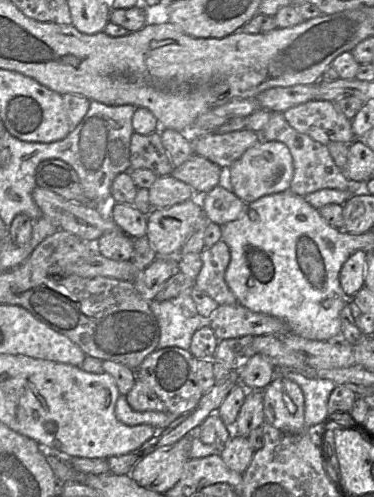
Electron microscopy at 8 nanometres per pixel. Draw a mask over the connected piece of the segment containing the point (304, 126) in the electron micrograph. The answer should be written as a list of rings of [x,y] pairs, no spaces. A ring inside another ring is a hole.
[[[310,100],[287,109],[283,115],[292,128],[324,145],[329,142],[349,145],[357,139],[351,120],[332,101]]]

